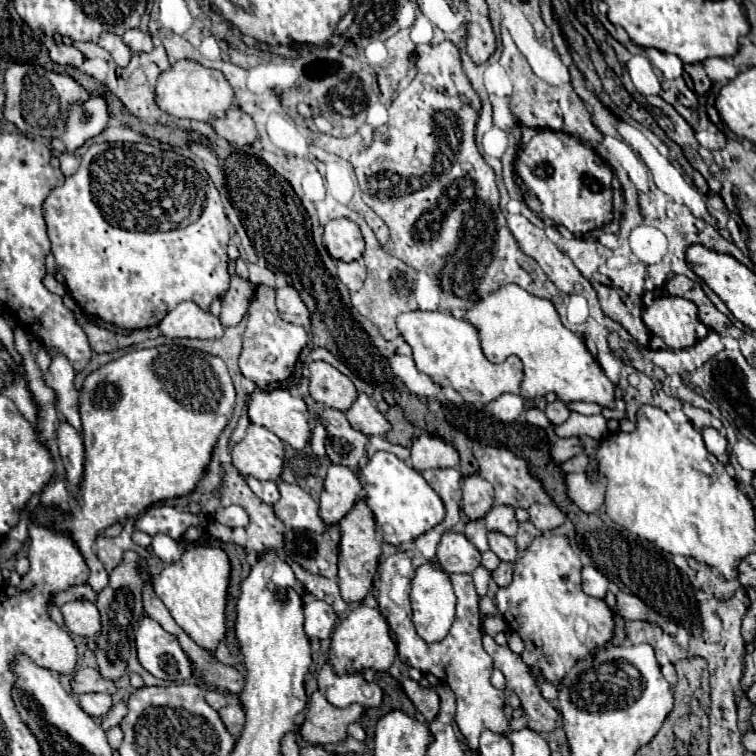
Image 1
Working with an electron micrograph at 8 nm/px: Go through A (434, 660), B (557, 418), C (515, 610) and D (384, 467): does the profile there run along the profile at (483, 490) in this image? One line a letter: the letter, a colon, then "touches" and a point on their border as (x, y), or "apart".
A: touches (462, 496)
B: apart
C: apart
D: apart

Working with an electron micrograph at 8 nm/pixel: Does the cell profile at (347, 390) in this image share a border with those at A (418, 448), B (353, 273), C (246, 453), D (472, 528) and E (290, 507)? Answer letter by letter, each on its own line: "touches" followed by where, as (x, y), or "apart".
A: apart
B: apart
C: apart
D: apart
E: apart

